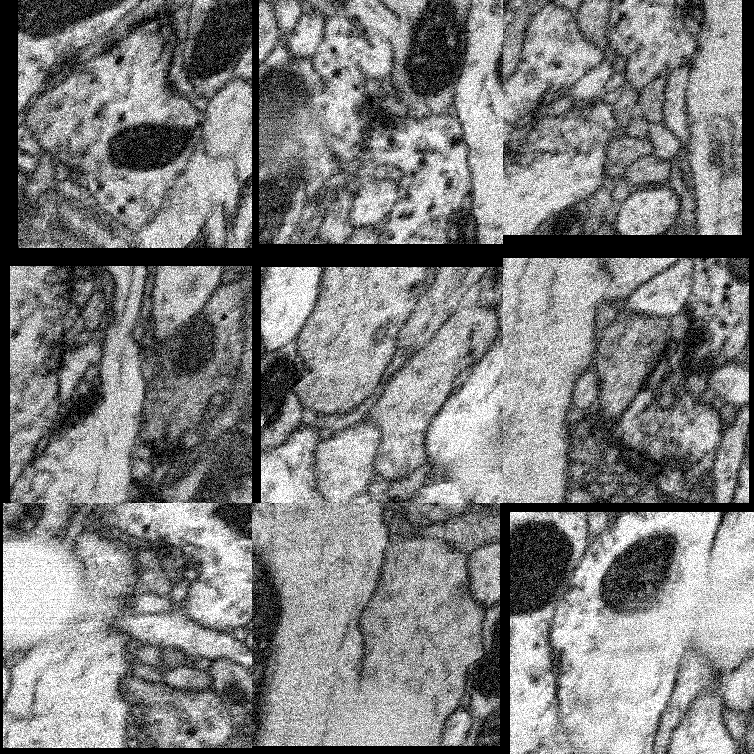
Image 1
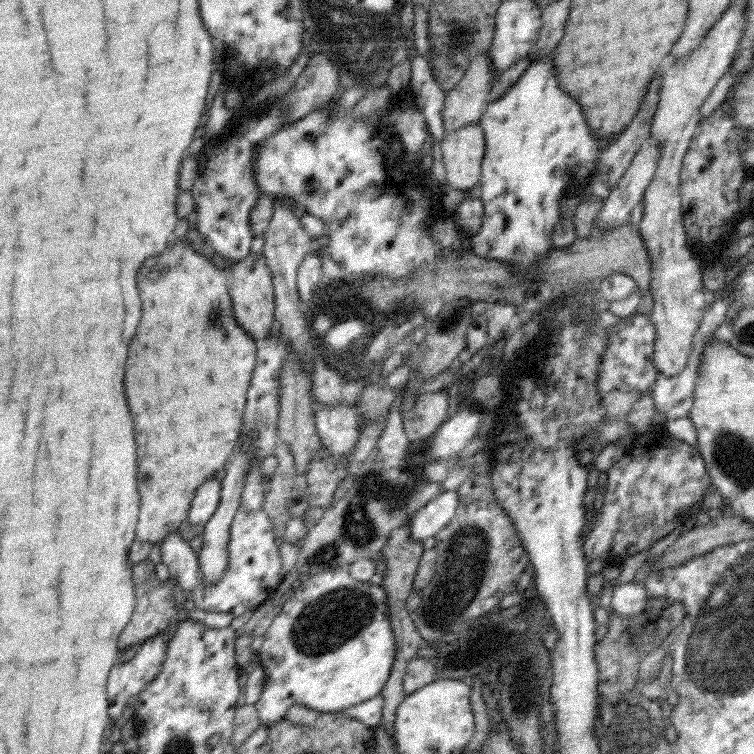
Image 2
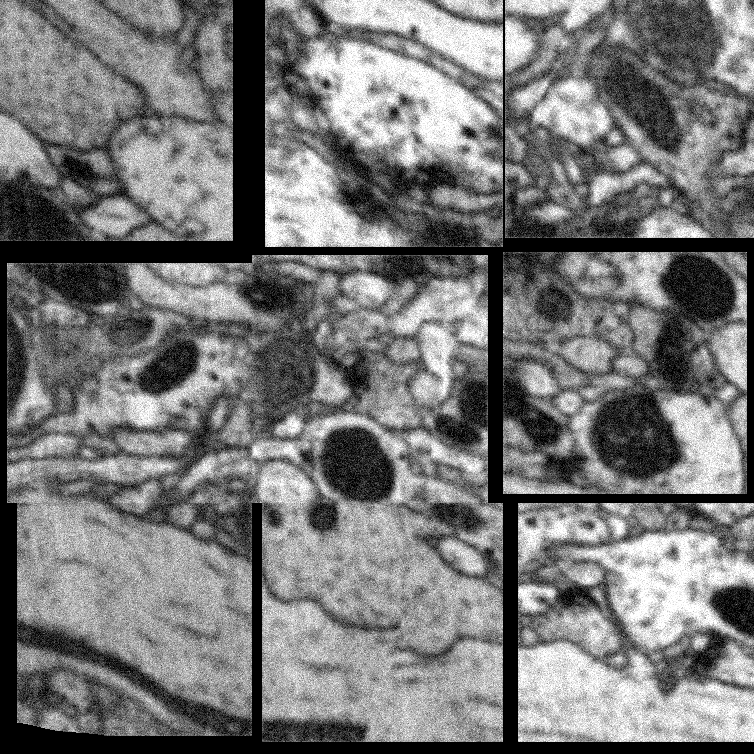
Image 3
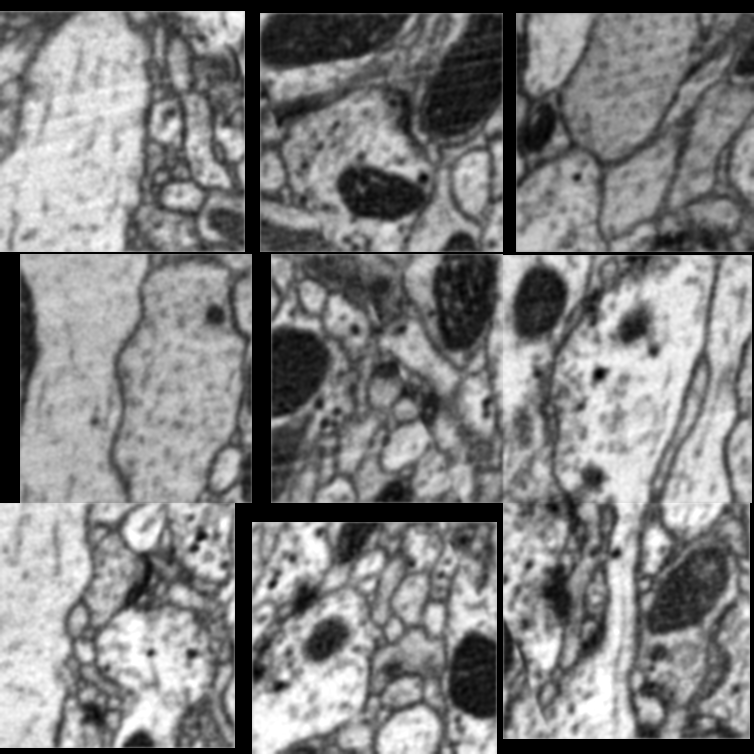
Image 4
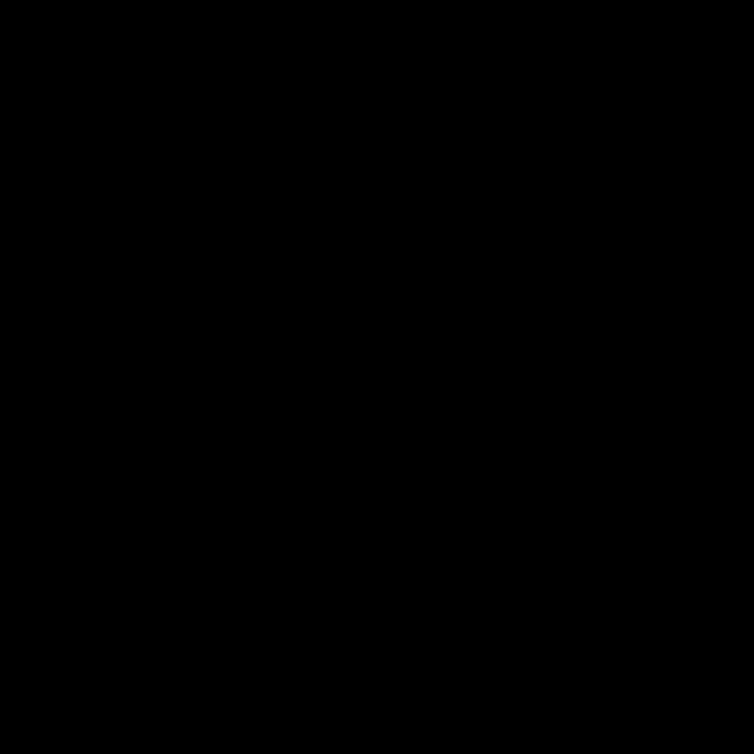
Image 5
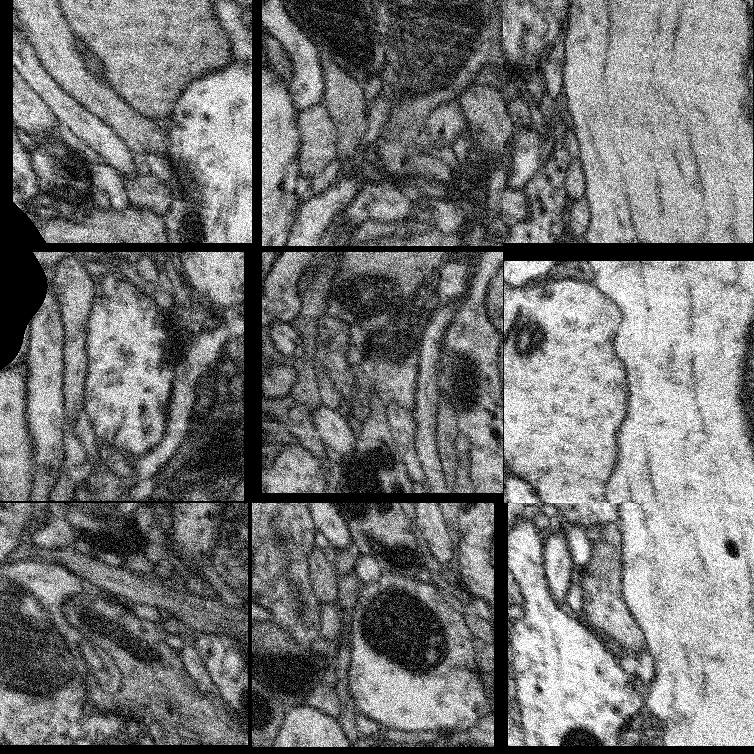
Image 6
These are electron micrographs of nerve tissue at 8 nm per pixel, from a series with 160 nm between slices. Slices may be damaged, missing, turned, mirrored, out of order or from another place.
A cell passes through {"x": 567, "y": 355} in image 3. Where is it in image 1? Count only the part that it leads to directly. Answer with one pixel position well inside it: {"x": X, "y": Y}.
{"x": 651, "y": 96}

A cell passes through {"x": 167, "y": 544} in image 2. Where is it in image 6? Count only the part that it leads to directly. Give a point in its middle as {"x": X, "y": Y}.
{"x": 558, "y": 561}

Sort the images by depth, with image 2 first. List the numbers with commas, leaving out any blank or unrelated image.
2, 6, 3, 4, 1

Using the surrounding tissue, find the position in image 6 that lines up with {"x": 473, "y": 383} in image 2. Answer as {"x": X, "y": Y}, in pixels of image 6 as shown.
{"x": 289, "y": 373}

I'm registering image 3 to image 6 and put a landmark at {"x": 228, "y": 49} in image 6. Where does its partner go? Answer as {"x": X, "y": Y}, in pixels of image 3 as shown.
{"x": 77, "y": 147}

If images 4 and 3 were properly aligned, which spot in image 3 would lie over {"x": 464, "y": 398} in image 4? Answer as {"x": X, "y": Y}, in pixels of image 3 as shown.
{"x": 382, "y": 311}

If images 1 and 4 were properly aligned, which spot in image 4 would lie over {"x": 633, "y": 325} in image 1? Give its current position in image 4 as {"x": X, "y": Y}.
{"x": 112, "y": 556}

